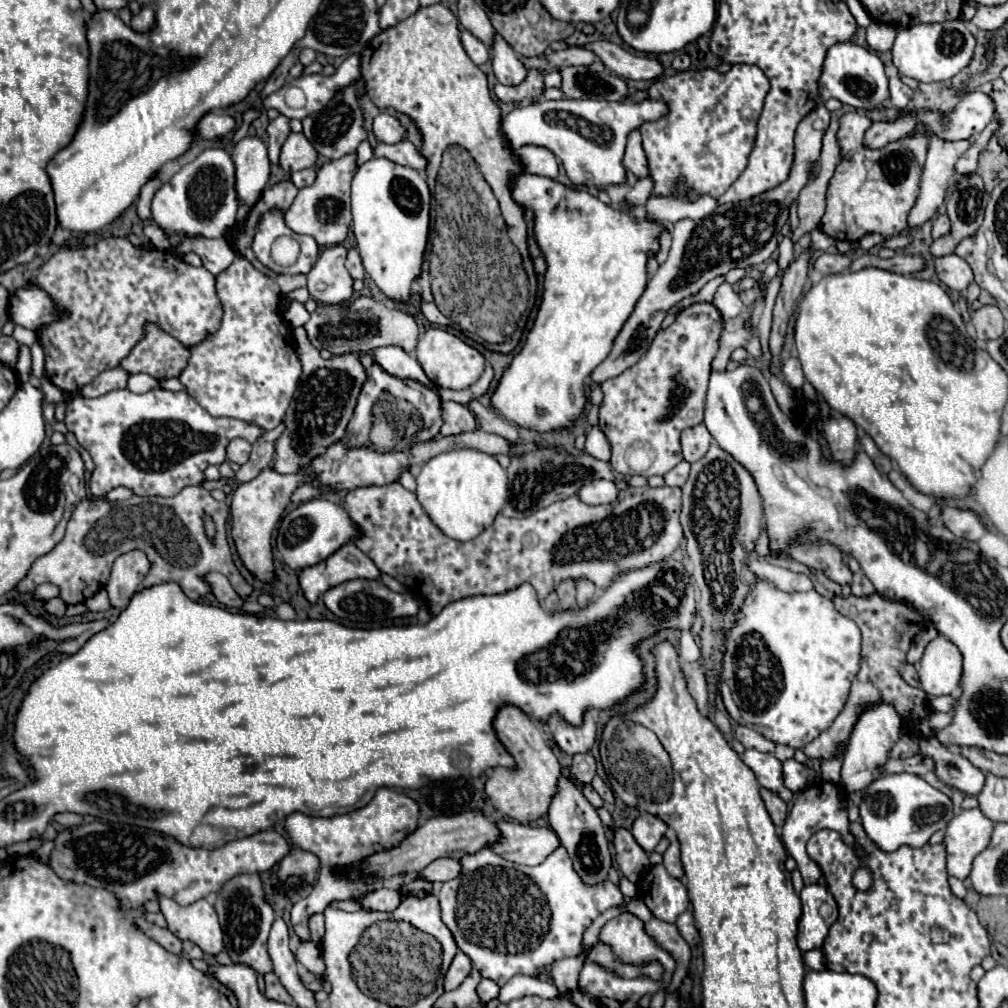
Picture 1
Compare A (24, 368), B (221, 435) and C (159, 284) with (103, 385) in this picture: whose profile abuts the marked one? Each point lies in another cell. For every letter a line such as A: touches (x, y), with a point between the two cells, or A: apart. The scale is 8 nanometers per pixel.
A: apart
B: touches (102, 395)
C: touches (97, 376)

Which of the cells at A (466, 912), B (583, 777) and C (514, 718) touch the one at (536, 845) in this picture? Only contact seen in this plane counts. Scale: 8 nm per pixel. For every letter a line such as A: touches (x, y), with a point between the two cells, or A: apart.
A: touches (518, 862)
B: apart
C: touches (516, 820)

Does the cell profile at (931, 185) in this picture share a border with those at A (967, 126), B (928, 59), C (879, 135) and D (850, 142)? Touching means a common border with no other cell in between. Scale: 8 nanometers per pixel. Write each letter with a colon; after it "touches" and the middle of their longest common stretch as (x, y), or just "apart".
A: touches (946, 140)
B: apart
C: apart
D: touches (919, 184)

